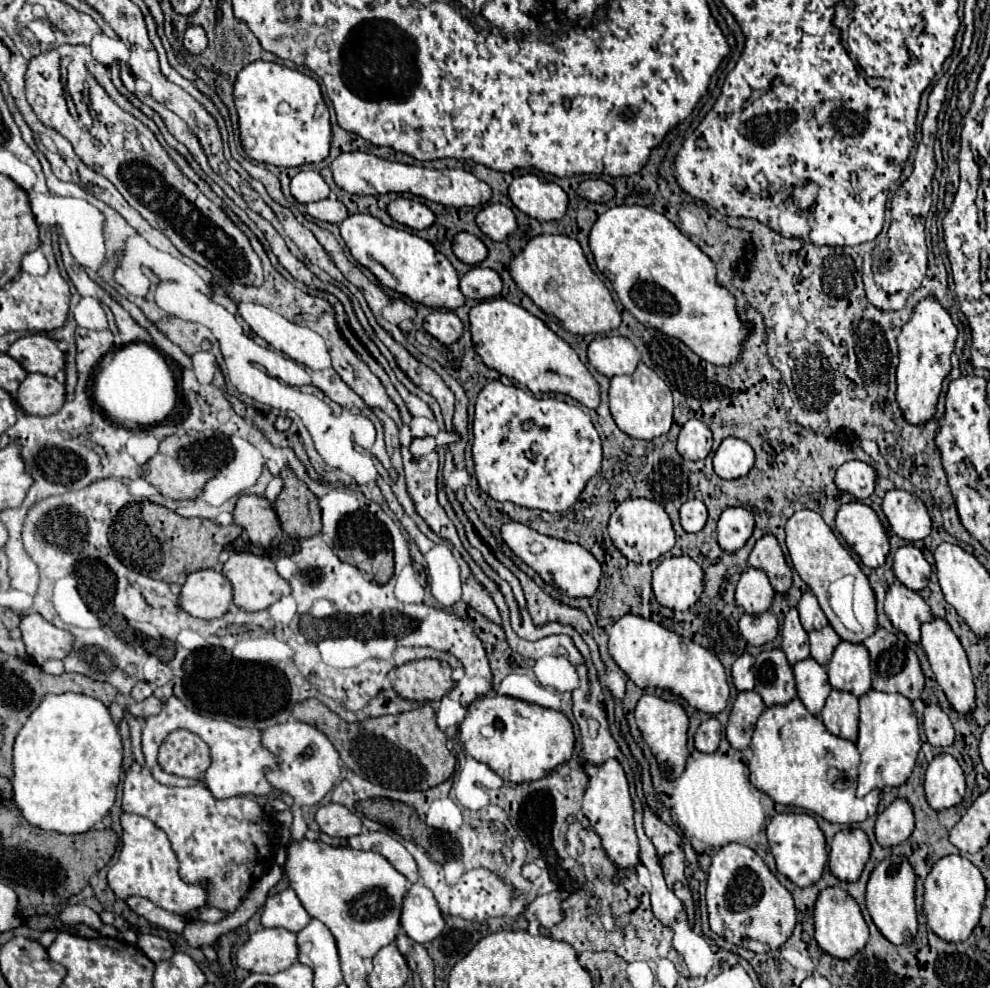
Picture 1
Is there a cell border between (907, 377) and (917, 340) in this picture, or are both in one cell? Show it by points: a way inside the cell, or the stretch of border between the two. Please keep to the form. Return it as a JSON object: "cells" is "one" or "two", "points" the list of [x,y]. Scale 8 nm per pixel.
{"cells":"one","points":[[912,359]]}

